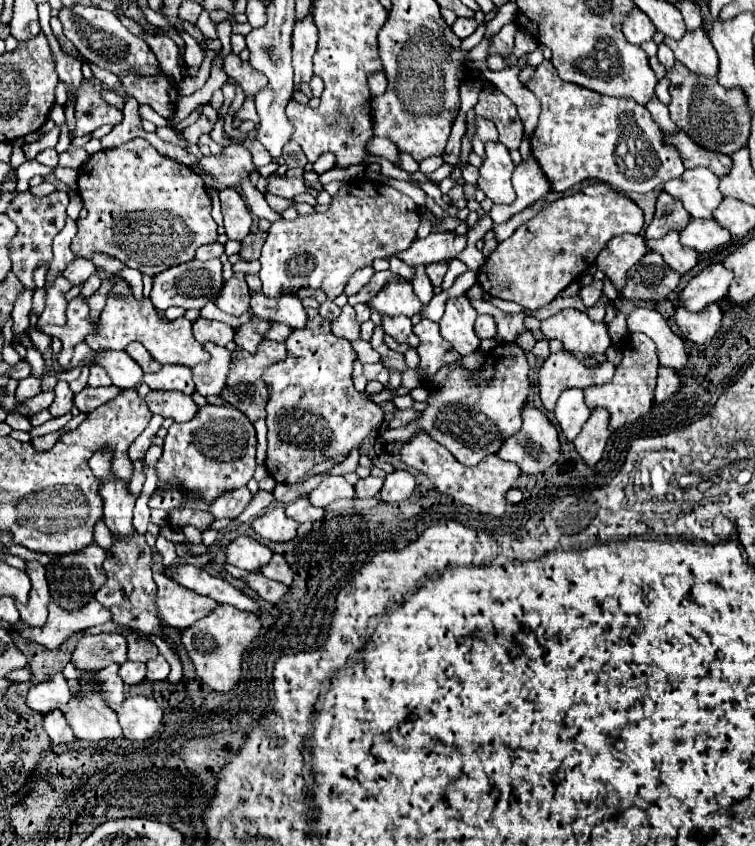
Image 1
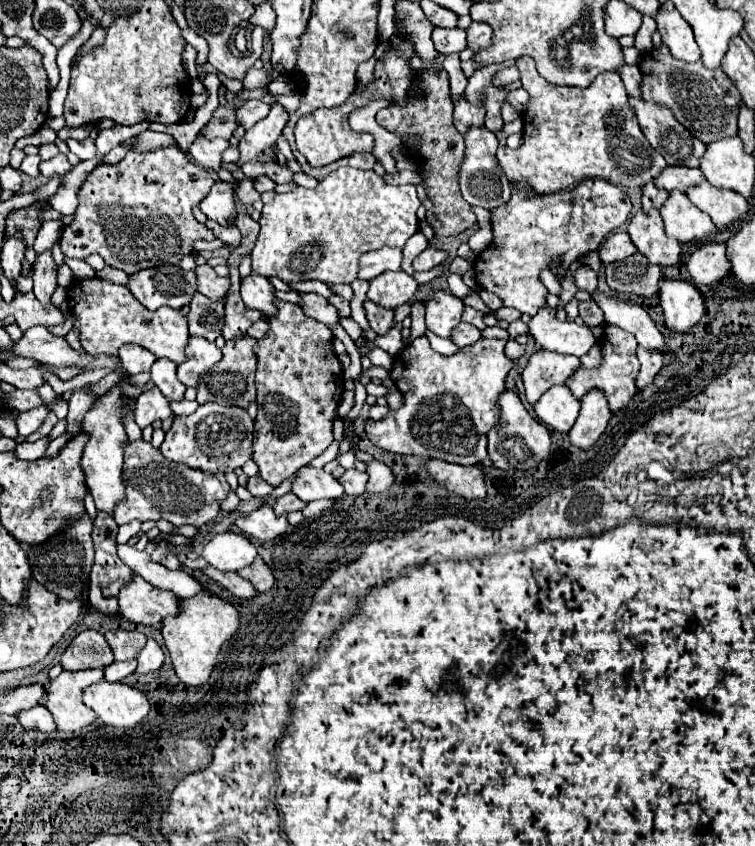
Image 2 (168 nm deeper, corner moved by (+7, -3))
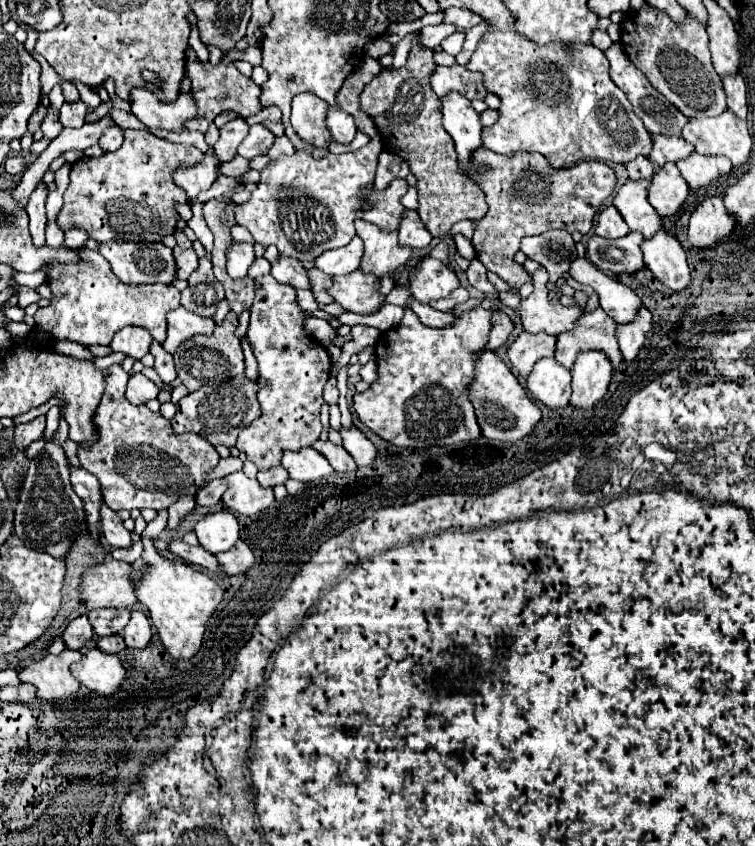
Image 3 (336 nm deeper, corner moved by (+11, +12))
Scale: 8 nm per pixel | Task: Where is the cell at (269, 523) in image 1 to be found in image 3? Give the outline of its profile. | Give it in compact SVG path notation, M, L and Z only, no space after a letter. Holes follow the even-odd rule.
M235 472L223 478L227 490L223 492L223 504L239 514L253 516L265 510L275 498L271 488L263 488L255 478L247 478L243 472Z

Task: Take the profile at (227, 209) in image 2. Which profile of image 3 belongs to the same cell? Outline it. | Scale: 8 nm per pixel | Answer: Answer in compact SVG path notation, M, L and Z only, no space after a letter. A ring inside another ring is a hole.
M203 154L203 160L199 164L191 168L177 168L173 172L173 180L189 198L195 198L215 182L217 166L219 160L213 154Z

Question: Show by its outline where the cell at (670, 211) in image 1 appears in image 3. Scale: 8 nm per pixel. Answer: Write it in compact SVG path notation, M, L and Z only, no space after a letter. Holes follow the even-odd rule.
M637 156L629 164L625 164L625 168L627 168L627 174L629 174L631 180L639 180L639 178L647 178L649 180L651 174L655 172L655 168L653 168L653 164L649 162L647 156Z

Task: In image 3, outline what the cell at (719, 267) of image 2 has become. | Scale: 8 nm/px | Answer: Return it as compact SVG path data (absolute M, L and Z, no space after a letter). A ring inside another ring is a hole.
M707 196L689 218L689 242L699 248L715 246L731 234L733 226L735 220L723 206L723 196Z

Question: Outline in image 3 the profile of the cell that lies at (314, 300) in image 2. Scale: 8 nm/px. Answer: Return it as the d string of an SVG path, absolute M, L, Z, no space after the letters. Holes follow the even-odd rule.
M277 256L277 260L271 264L271 276L281 282L289 284L293 288L309 288L307 270L299 264L299 260L293 260L291 256Z

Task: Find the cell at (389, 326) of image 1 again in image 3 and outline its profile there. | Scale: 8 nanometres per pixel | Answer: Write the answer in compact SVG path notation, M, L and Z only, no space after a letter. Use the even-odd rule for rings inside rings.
M355 270L345 276L333 276L333 284L327 290L333 302L355 314L373 314L383 304L383 296L377 292L377 276L369 276Z

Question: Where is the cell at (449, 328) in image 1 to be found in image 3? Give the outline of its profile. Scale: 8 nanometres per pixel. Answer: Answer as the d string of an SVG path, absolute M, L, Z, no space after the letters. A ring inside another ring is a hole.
M425 258L409 278L411 294L423 304L447 298L457 286L459 278L455 272L437 258Z

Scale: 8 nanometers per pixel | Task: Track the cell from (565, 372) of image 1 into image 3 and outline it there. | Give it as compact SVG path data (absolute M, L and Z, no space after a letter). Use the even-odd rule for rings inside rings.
M521 332L517 340L507 348L511 364L519 370L523 378L529 376L533 364L543 358L543 356L553 356L555 354L555 336L539 332L539 334L529 334Z

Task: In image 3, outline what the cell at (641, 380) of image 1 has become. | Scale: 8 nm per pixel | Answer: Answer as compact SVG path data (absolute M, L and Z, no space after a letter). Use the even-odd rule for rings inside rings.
M601 308L583 314L581 320L577 320L577 328L573 328L573 332L561 332L561 336L557 336L555 360L571 368L579 352L595 348L605 352L611 358L611 364L617 368L623 362L623 356L615 338L615 328L617 322L613 322Z

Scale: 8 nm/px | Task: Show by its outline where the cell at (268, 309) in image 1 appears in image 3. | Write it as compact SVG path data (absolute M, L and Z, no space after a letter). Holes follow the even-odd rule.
M231 240L231 246L229 246L227 254L229 254L229 276L231 278L245 278L247 276L247 268L255 260L253 246L249 242Z

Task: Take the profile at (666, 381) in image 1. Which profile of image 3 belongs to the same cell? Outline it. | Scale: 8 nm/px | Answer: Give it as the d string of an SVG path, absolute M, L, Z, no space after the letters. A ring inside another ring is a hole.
M645 306L641 308L641 312L637 312L637 320L617 326L617 342L621 348L623 360L627 362L635 360L649 330L651 330L651 312Z

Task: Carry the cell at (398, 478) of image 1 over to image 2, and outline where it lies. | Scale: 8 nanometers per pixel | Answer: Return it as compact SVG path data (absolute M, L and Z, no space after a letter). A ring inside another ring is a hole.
M369 461L367 463L367 475L369 475L367 493L385 493L395 483L391 469L381 461Z

